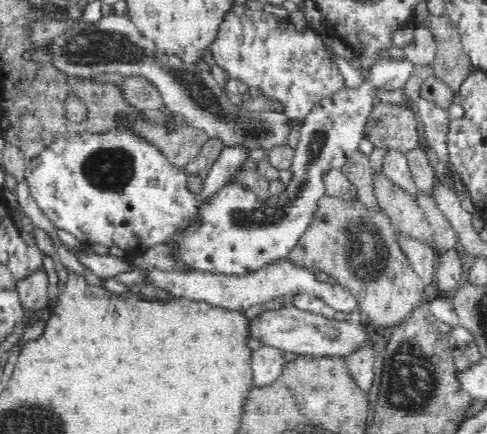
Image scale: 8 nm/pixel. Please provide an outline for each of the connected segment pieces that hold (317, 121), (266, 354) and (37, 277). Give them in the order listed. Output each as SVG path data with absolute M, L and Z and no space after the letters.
M407 58L380 61L368 66L369 76L362 86L344 86L332 96L321 98L302 119L301 136L291 165L292 178L285 192L275 200L260 200L250 189L234 182L207 195L195 207L194 214L175 227L166 243L170 260L186 272L242 277L284 259L310 224L318 198L326 193L322 174L330 168L339 168L359 150L376 92L403 88L412 69L413 64Z
M263 345L254 350L252 356L253 385L263 387L281 377L286 366L284 350Z
M44 269L37 270L29 277L16 282L18 299L22 305L22 311L34 312L40 308L48 309L51 303L48 300L48 275Z

